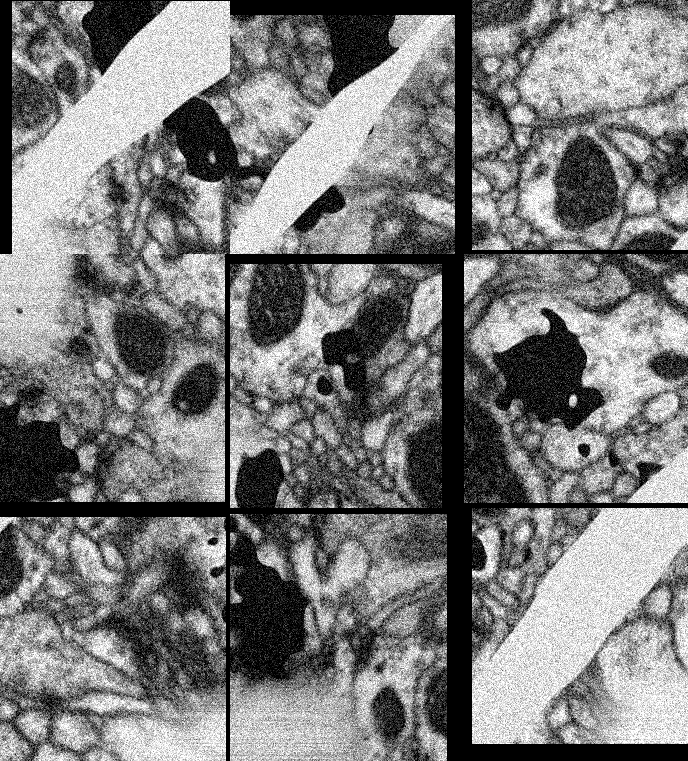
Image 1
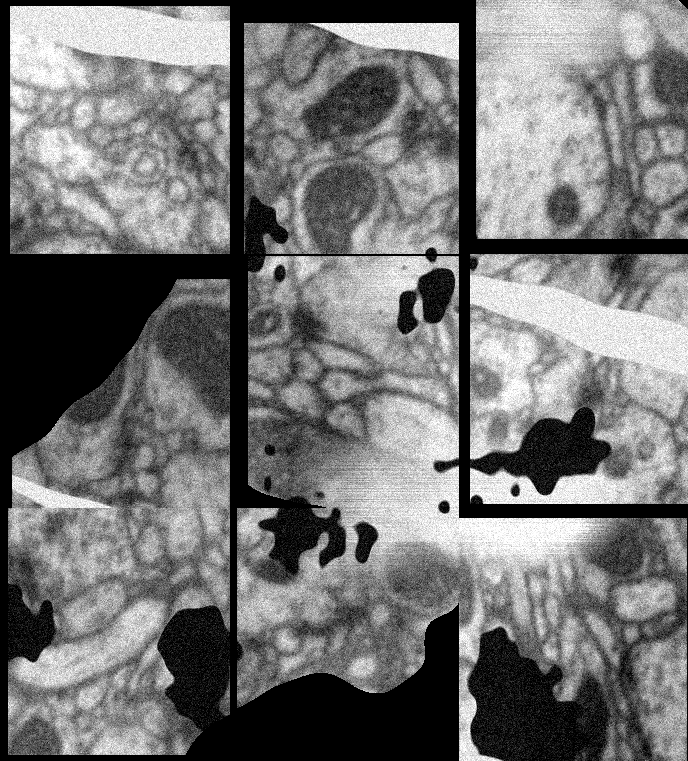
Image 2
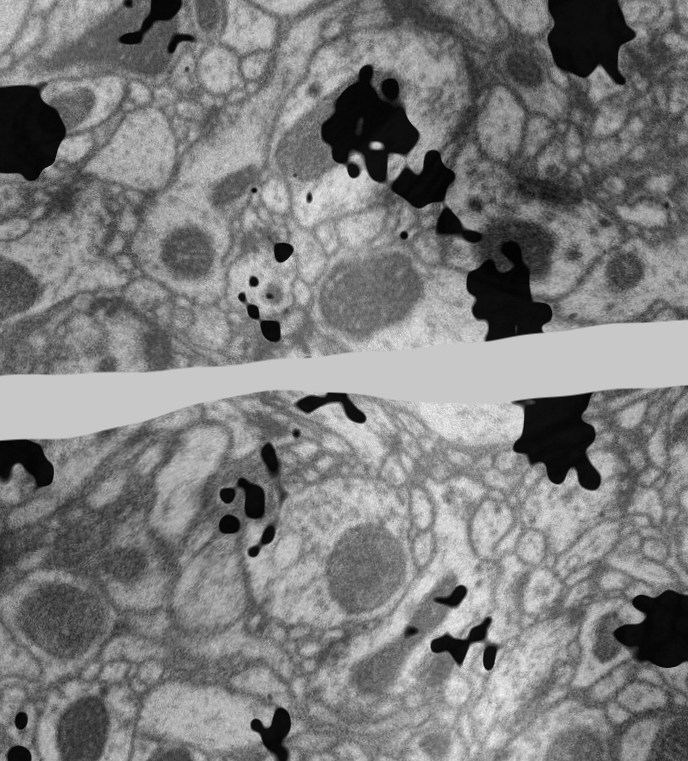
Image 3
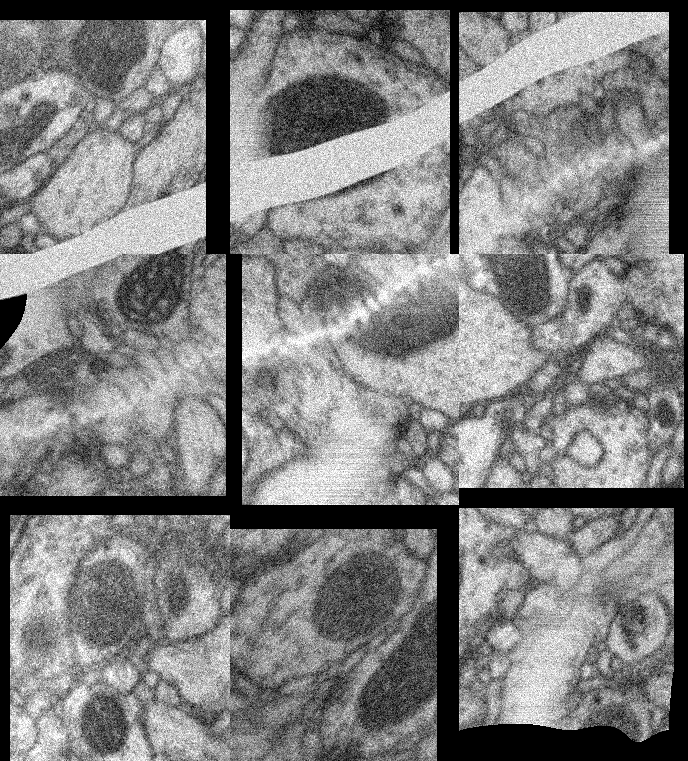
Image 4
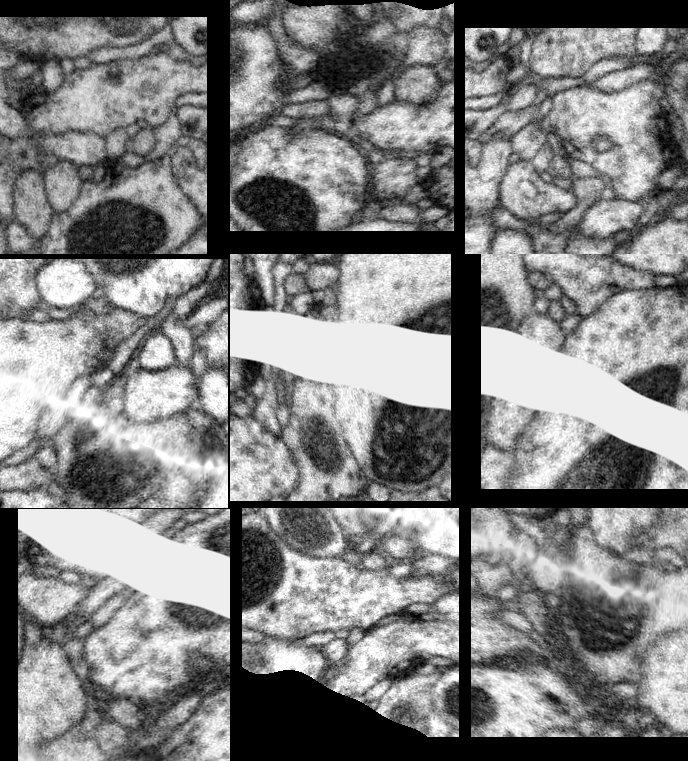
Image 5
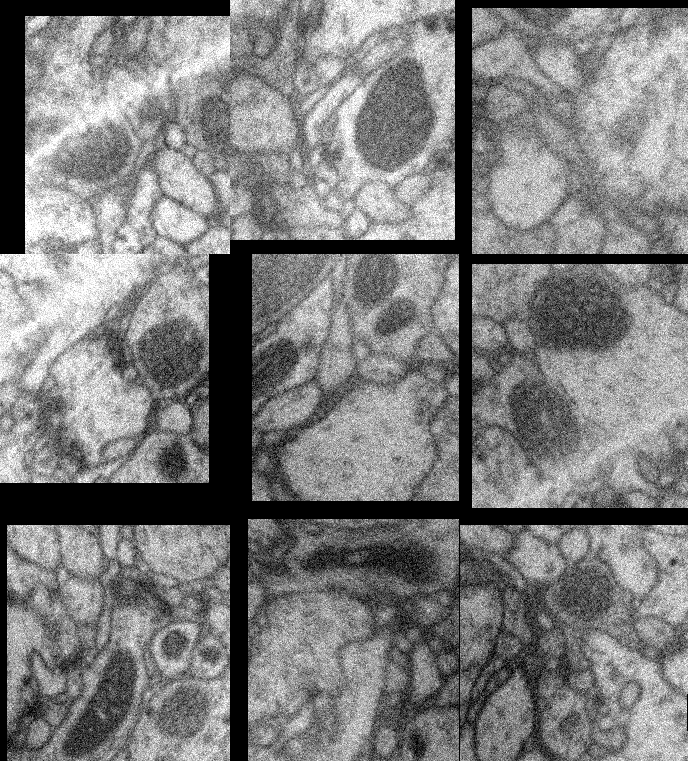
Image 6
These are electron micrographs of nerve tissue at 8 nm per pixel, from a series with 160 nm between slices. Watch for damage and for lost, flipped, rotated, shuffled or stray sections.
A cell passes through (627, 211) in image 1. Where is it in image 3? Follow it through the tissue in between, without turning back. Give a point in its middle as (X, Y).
(531, 545)

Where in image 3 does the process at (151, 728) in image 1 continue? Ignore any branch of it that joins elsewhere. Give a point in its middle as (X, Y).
(207, 716)

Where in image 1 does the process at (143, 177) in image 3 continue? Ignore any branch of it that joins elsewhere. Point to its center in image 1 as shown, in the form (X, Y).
(638, 671)

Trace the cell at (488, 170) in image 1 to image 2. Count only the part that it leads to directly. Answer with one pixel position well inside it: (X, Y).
(307, 40)

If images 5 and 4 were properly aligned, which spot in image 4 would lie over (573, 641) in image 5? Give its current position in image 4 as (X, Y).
(103, 318)

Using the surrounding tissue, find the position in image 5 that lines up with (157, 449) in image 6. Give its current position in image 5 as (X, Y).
(613, 45)

